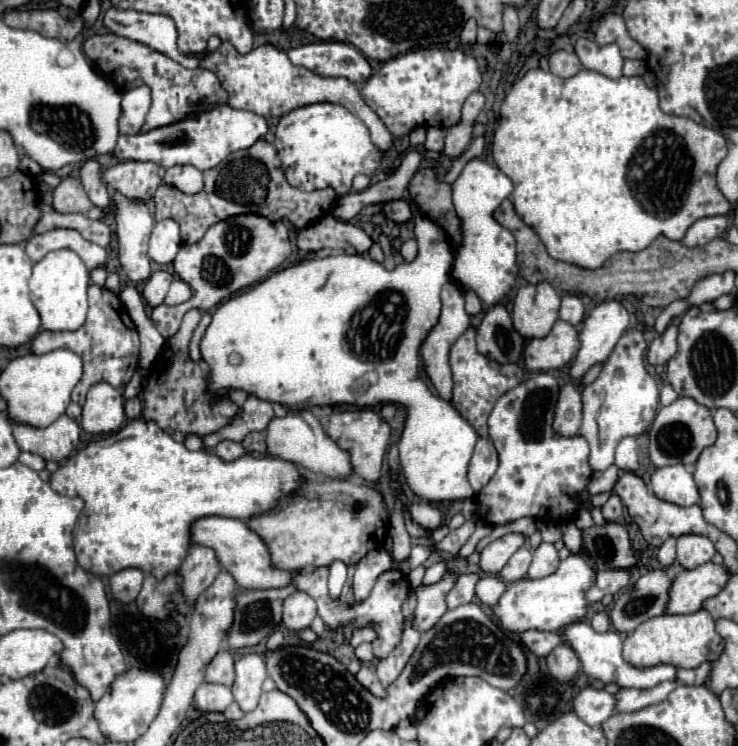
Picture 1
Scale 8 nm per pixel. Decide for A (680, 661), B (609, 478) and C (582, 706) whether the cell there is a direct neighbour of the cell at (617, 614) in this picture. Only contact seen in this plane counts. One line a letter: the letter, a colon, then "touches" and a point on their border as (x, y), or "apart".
A: touches (642, 623)
B: apart
C: apart

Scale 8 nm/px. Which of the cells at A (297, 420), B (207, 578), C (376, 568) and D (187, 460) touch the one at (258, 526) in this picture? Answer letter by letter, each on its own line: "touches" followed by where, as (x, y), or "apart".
A: touches (337, 478)
B: apart
C: touches (367, 553)
D: touches (277, 501)

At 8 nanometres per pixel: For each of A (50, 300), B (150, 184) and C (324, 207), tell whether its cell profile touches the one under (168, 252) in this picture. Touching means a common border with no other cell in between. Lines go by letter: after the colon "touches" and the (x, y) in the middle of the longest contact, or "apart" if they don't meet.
A: apart
B: apart
C: touches (176, 223)

